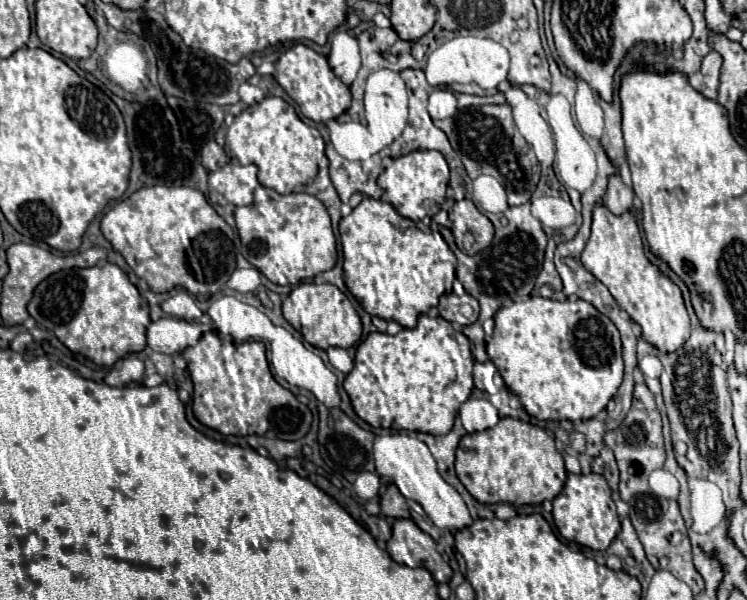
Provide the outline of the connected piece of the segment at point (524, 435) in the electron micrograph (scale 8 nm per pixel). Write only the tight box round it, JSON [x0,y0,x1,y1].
[456,418,568,506]

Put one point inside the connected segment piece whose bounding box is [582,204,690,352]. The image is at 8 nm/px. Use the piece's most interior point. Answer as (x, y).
(614, 254)

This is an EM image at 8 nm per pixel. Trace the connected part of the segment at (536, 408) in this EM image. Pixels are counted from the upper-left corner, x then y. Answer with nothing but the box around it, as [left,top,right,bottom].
[486,295,622,422]

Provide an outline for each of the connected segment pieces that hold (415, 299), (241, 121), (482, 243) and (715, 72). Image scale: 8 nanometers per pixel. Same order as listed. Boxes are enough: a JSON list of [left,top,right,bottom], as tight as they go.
[[338,196,457,328],[226,96,325,194],[450,200,494,255],[702,52,722,100]]

